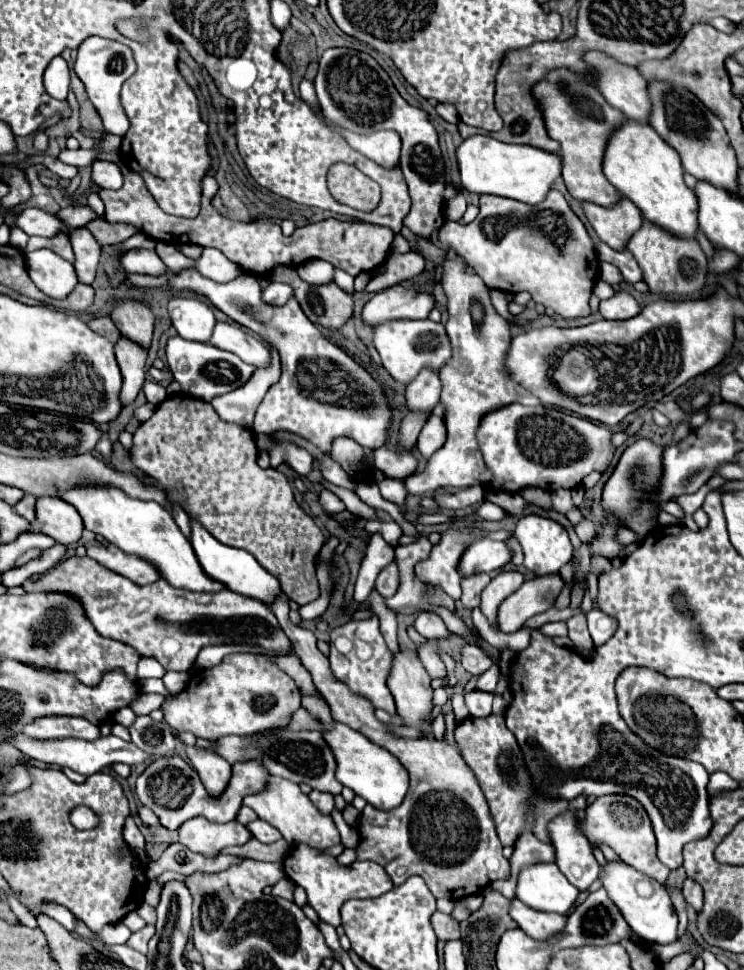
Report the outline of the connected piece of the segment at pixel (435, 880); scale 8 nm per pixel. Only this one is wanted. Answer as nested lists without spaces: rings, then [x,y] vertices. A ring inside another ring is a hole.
[[[279,596],[273,604],[273,614],[279,620],[279,626],[291,640],[295,654],[303,666],[313,676],[315,688],[321,692],[325,702],[331,708],[335,722],[347,724],[353,730],[365,734],[369,740],[391,752],[403,768],[409,772],[409,792],[401,806],[395,810],[375,810],[367,804],[359,820],[359,860],[373,860],[381,864],[395,884],[403,884],[409,876],[417,874],[425,880],[435,898],[461,900],[489,886],[493,880],[509,876],[509,860],[503,858],[501,842],[495,834],[493,820],[489,816],[489,806],[483,798],[483,792],[467,770],[461,754],[439,740],[407,740],[395,736],[383,722],[373,714],[371,702],[361,694],[355,694],[347,684],[339,682],[329,668],[327,656],[317,650],[317,638],[313,632],[303,630],[289,620],[289,606]],[[399,868],[407,868],[399,874]]]

